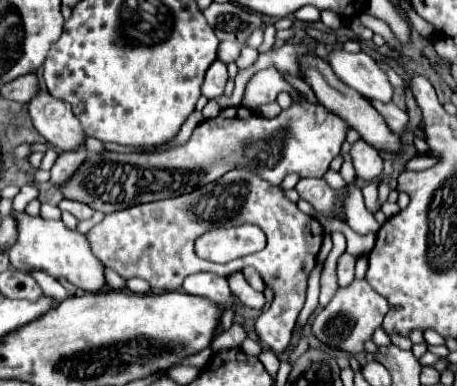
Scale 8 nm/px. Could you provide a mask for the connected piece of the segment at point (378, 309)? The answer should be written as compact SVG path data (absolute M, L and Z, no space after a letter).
M353 280L347 288L339 288L333 300L317 314L317 318L313 320L313 334L329 346L357 354L363 350L363 342L371 338L373 330L381 326L383 316L389 310L387 306L387 300L373 292L367 280Z

